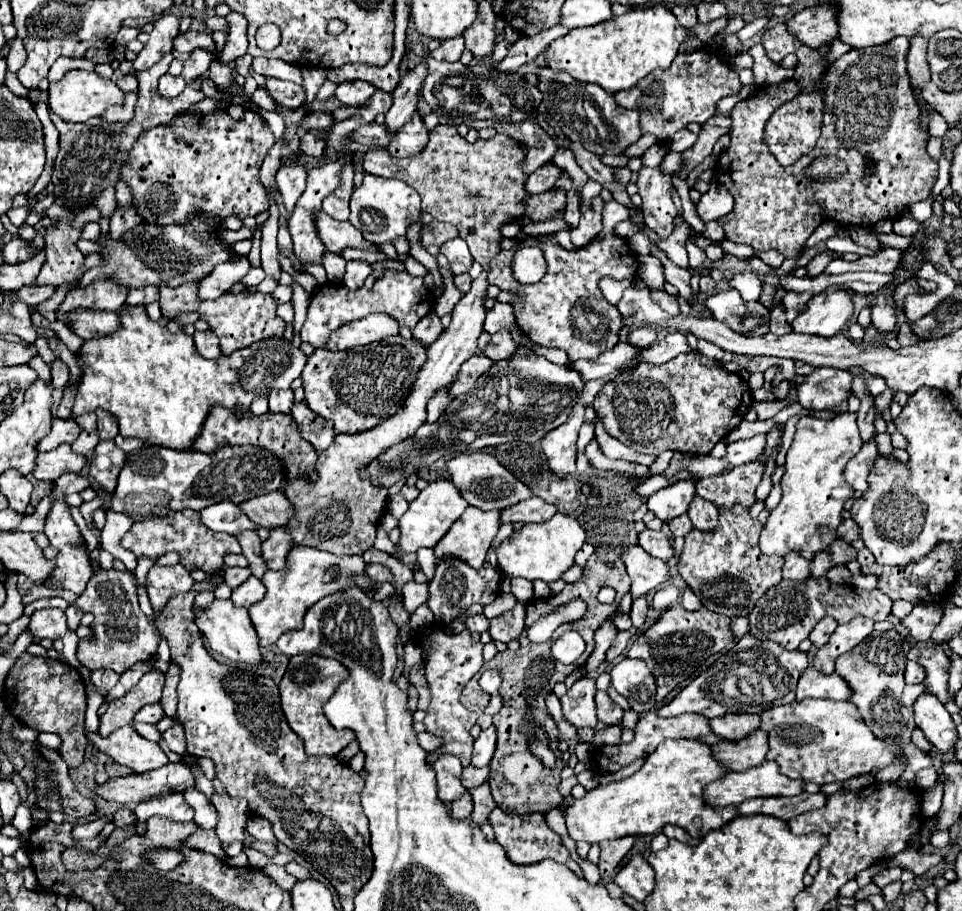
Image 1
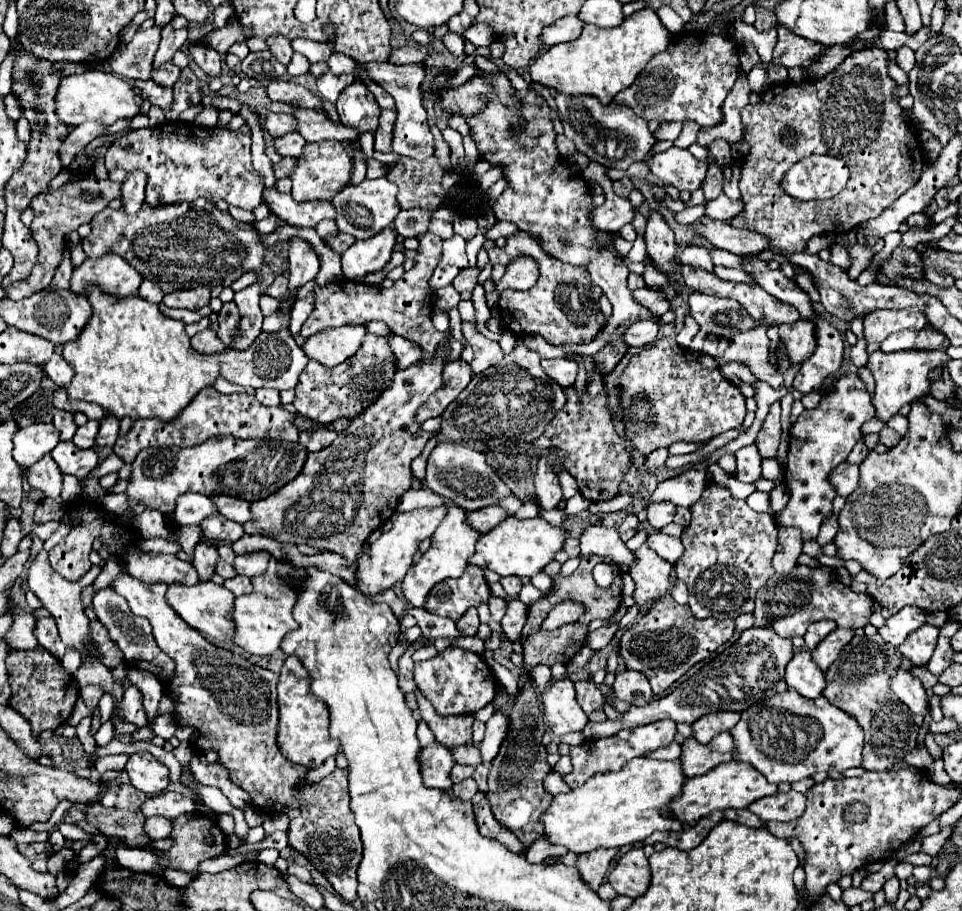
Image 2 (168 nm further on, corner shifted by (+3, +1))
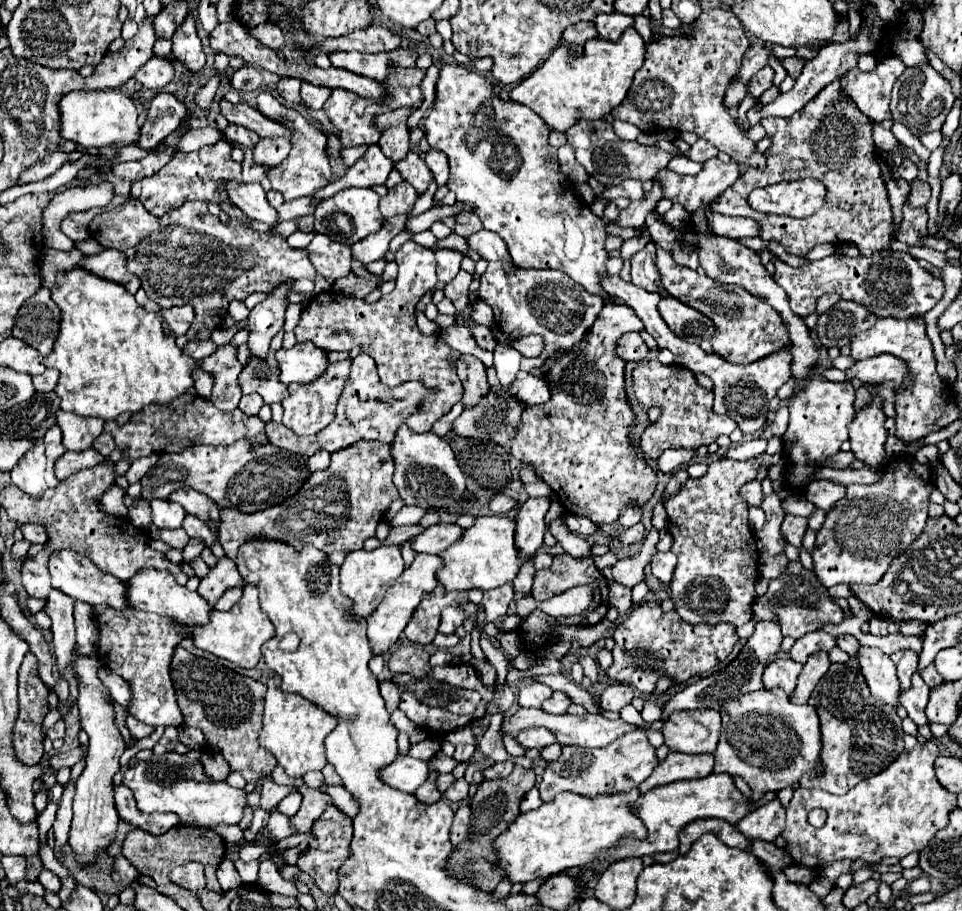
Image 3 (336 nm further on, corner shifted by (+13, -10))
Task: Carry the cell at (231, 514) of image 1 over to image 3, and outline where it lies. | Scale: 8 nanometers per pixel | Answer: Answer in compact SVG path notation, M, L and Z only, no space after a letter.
M152 500L150 508L152 508L152 522L158 528L180 528L186 516L180 504L168 500Z

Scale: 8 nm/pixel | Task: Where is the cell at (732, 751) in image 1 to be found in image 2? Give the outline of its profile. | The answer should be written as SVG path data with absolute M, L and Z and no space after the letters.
M728 731L720 733L706 745L696 739L686 739L680 759L684 761L684 773L688 773L688 777L704 775L720 763L734 759L734 739Z

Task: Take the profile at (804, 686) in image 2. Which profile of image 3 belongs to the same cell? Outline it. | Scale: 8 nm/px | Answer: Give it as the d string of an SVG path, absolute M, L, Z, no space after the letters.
M776 658L772 660L764 674L762 674L762 682L764 682L764 688L782 688L786 694L790 694L790 690L794 690L794 684L796 684L796 678L802 670L802 664L790 660L790 658Z

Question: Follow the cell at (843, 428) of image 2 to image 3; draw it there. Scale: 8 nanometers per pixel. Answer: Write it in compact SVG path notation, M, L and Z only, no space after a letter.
M814 374L806 386L796 392L790 402L790 424L784 438L784 452L790 460L790 484L806 488L814 476L814 470L824 464L824 460L840 452L840 444L848 440L848 424L856 418L854 412L854 388L850 382L828 382L820 374Z

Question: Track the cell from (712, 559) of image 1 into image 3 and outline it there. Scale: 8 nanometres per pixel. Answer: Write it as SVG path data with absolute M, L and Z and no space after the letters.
M760 454L752 460L736 462L722 458L708 466L708 472L698 480L688 480L678 494L666 498L666 512L668 512L668 530L674 538L672 552L678 556L678 566L672 578L672 592L670 598L676 604L676 612L682 620L690 624L716 624L716 622L730 622L742 626L752 620L752 604L754 604L754 582L758 578L758 548L754 534L748 528L748 504L740 496L740 488L746 482L756 480L758 466L776 464L776 456Z

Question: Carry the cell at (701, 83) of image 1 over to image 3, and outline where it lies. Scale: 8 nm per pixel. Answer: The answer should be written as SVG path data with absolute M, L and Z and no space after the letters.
M712 8L712 10L702 12L702 16L692 26L686 26L686 28L692 32L658 38L648 44L646 60L634 76L634 84L630 86L624 104L620 104L618 108L612 110L612 116L616 120L630 122L644 132L646 132L646 128L672 128L672 130L696 132L700 138L714 144L720 152L726 152L736 164L744 164L748 168L764 168L766 166L764 152L758 152L756 142L746 138L746 134L738 126L736 118L730 116L728 108L724 106L726 88L738 76L740 60L742 60L746 48L750 46L742 24L738 24L738 18L730 10Z

